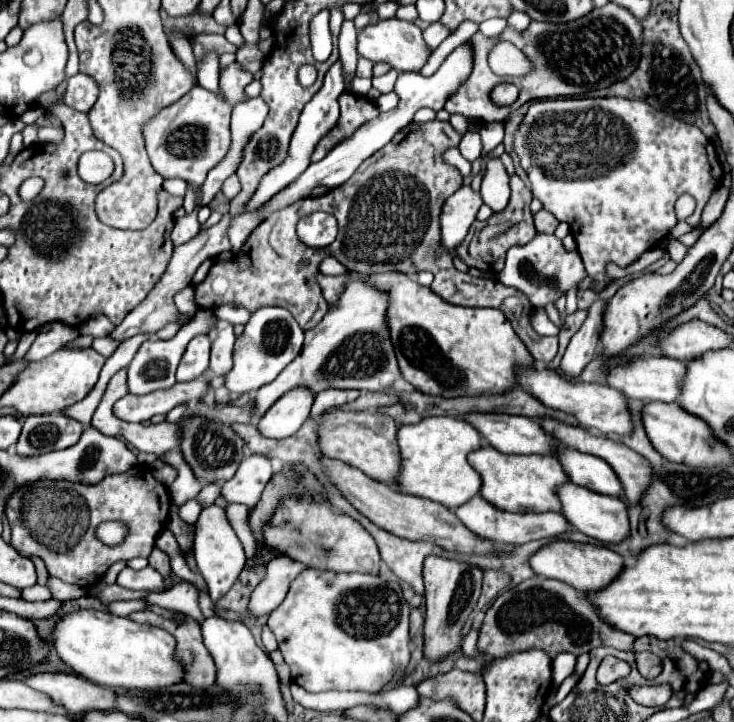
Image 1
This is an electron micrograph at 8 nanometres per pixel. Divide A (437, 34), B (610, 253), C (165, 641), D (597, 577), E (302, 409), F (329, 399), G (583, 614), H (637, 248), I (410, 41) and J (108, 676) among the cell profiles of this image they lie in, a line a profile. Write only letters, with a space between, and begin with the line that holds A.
A
B H
C J
D
E
F
G
I

